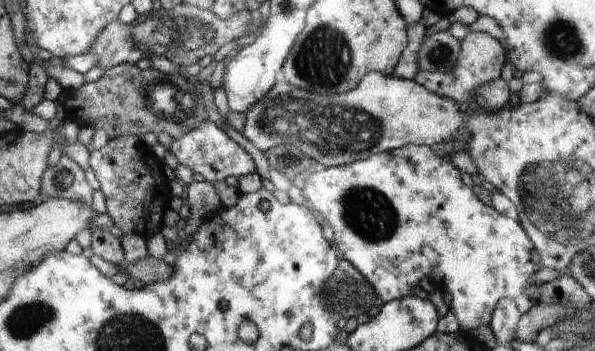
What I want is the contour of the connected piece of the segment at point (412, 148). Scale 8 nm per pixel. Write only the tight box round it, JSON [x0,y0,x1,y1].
[301,144,541,335]

